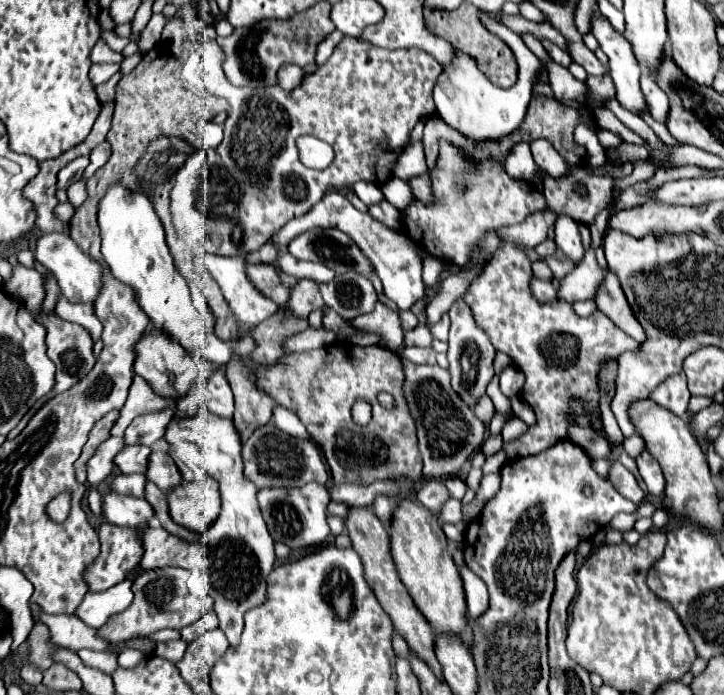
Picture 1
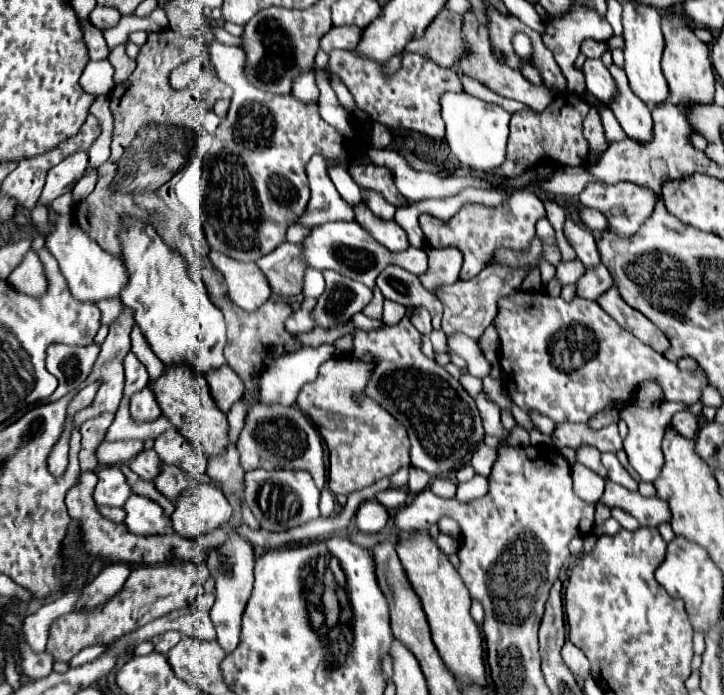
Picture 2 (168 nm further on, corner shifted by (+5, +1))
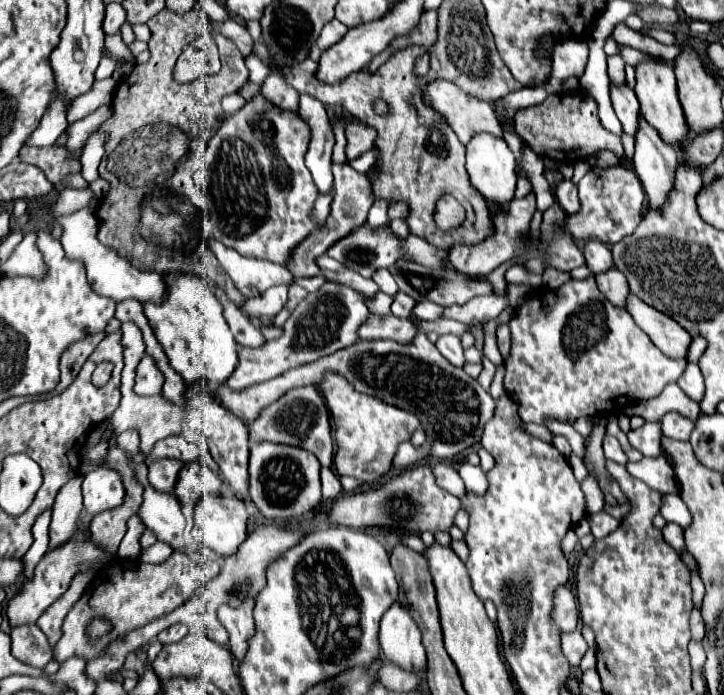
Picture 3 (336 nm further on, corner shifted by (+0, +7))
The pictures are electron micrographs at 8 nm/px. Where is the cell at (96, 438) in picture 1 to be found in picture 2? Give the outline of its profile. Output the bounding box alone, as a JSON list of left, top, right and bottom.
[80,413,114,470]

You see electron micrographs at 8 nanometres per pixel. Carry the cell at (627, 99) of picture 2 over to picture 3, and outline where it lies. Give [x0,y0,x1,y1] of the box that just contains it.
[633,118,677,210]

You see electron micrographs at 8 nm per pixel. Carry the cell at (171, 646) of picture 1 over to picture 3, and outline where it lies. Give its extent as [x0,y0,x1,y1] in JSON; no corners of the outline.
[157,624,187,644]

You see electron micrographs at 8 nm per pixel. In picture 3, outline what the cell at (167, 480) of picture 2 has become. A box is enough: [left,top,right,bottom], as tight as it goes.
[175,462,221,506]

